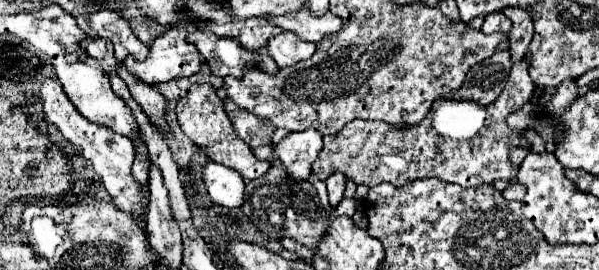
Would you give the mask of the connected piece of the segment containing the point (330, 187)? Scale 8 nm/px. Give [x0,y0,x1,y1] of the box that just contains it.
[325,173,347,205]

